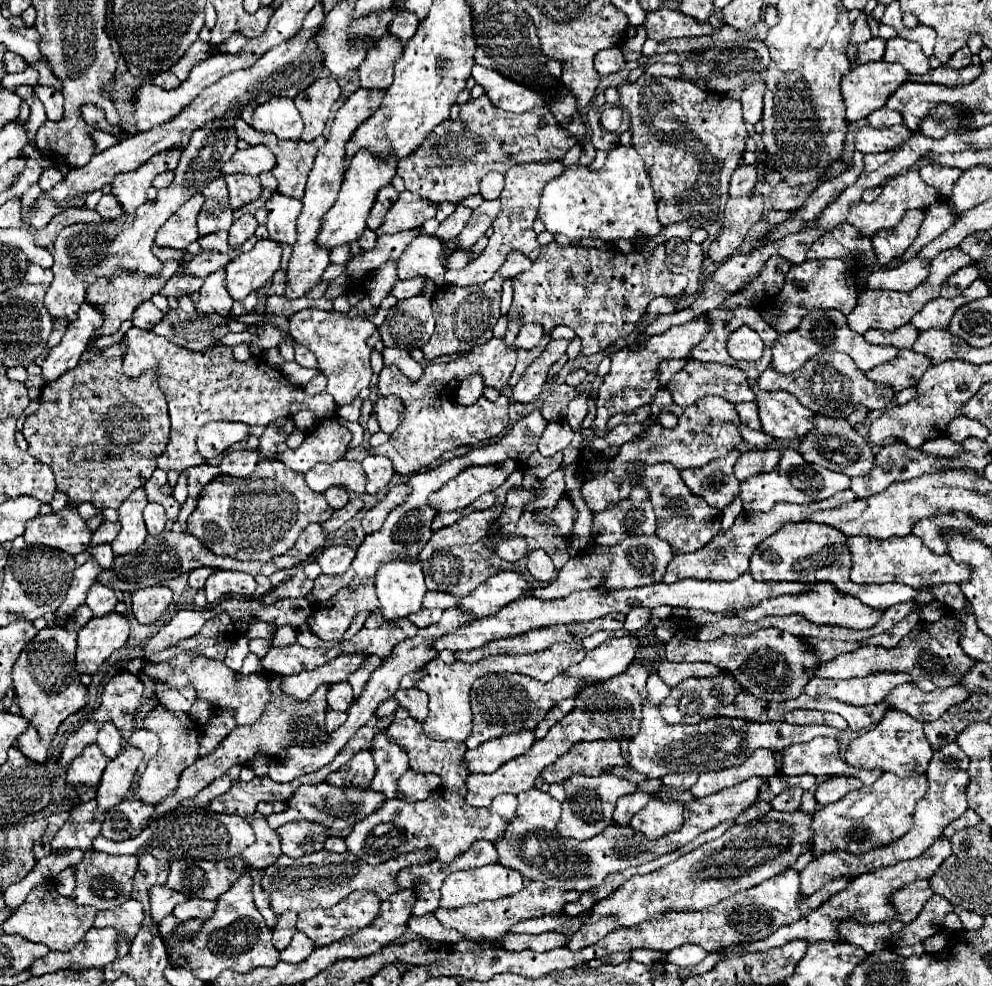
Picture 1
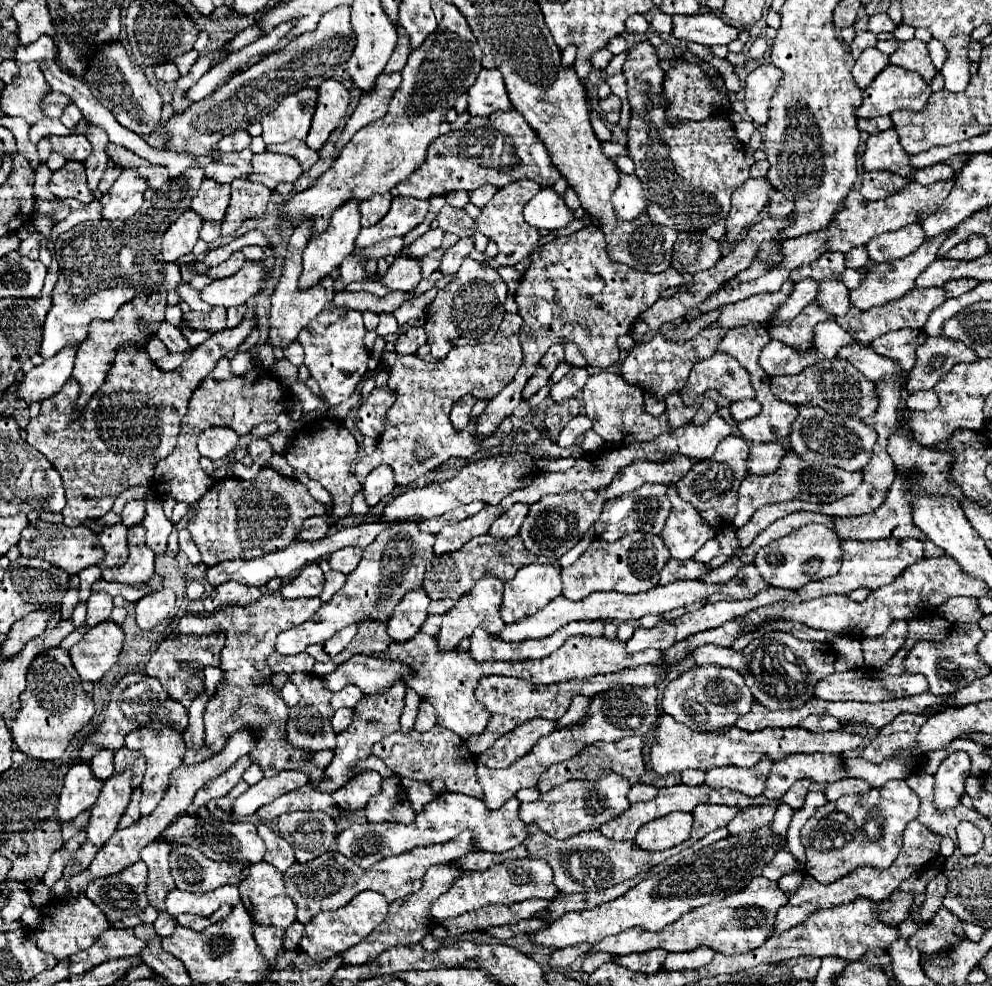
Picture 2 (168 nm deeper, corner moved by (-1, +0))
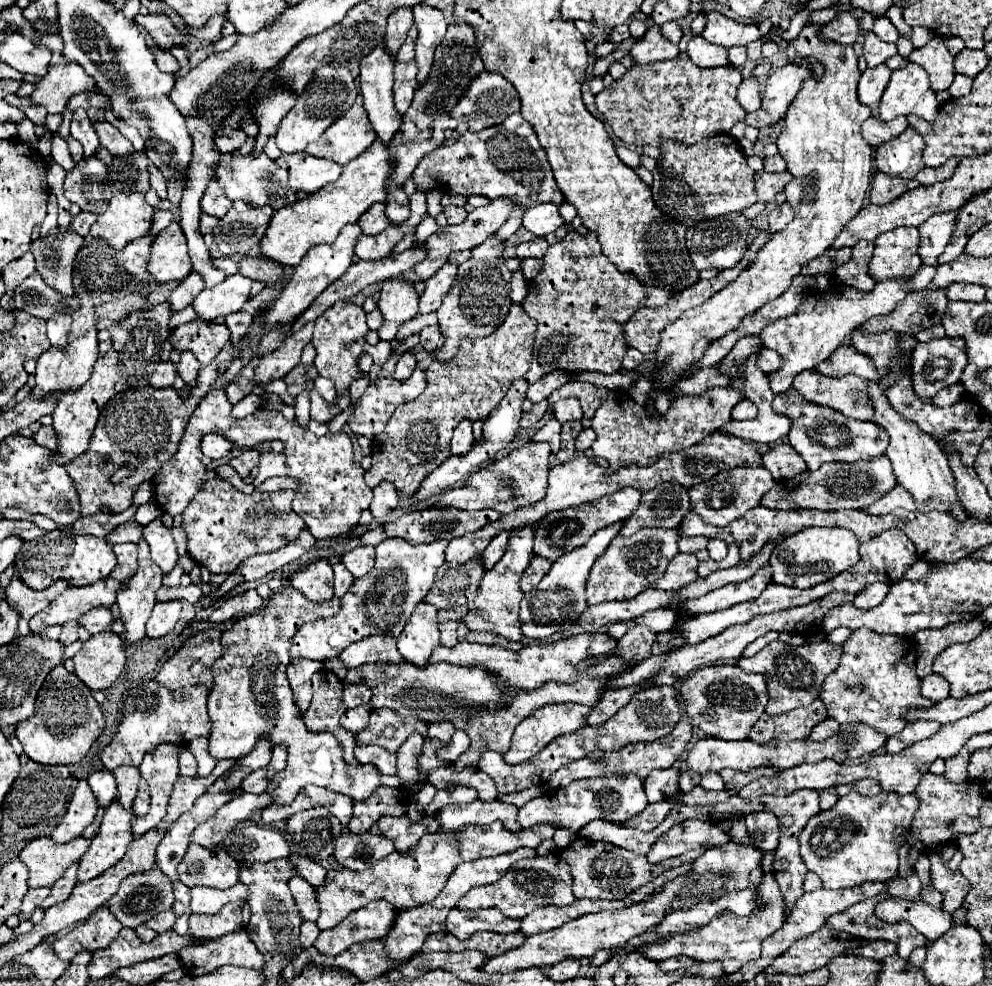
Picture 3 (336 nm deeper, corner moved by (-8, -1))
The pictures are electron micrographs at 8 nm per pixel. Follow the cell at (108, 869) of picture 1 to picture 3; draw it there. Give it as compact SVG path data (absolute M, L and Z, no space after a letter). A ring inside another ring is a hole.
M158 868L150 872L140 872L128 876L116 896L108 902L110 912L120 920L122 926L136 928L142 922L148 922L156 914L170 910L174 904L172 880L164 876Z

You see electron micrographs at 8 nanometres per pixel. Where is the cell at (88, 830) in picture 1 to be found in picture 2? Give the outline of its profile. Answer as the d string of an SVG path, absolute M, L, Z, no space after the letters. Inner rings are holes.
M79 831L79 833L77 833L71 841L67 841L61 849L53 851L51 861L49 861L49 869L47 869L45 877L43 877L43 883L45 883L47 887L53 887L53 883L63 875L63 867L67 865L67 861L71 859L71 855L83 845L83 841L85 841L85 833Z

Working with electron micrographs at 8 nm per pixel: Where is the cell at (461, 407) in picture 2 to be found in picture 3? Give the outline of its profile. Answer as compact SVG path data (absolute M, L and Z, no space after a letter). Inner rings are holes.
M464 422L464 424L458 424L454 436L452 436L452 444L450 444L450 452L452 456L458 456L458 454L466 454L474 444L474 434L472 434L472 424L470 422Z

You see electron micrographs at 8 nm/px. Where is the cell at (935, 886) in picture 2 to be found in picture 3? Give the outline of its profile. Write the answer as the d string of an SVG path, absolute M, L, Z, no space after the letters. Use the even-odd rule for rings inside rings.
M930 854L928 858L932 862L932 886L944 896L944 912L952 914L962 906L972 886L960 870L948 870L946 862L938 854Z

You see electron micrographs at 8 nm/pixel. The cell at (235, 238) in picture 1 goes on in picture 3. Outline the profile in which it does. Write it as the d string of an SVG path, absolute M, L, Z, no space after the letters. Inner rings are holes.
M190 272L176 288L174 288L174 292L172 292L172 296L170 296L170 310L172 312L180 312L180 310L184 310L186 306L190 306L192 304L192 300L194 300L194 296L200 292L204 288L204 282L202 282L202 278L196 274L196 272Z

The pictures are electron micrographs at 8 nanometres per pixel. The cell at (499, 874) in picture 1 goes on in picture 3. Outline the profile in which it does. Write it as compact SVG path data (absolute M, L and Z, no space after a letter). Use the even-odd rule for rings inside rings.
M536 856L532 860L516 862L514 868L506 872L504 878L500 878L496 884L488 886L476 886L472 888L464 898L460 898L458 908L460 910L480 910L480 908L496 908L506 918L522 920L532 910L542 906L570 906L574 902L572 894L572 874L570 866L558 858L558 856Z

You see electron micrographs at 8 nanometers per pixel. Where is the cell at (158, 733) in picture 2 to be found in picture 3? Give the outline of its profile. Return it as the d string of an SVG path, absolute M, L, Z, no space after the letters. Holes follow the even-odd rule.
M164 744L160 748L154 748L144 756L140 764L142 778L146 778L152 794L150 810L144 816L132 816L132 838L140 838L148 830L152 830L162 818L166 816L166 806L170 800L172 786L178 778L178 764L176 764L176 752L182 746Z

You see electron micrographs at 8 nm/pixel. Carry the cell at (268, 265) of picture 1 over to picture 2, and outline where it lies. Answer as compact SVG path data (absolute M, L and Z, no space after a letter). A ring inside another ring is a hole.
M245 261L245 265L225 279L211 281L203 291L201 299L209 305L237 307L249 301L263 285L267 277L267 265L263 261Z

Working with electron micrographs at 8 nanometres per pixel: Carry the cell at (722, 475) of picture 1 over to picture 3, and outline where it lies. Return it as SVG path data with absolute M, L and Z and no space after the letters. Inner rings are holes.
M760 466L760 468L734 468L732 472L722 472L720 476L714 476L712 480L704 484L696 484L696 488L690 488L690 510L694 510L698 516L702 516L704 522L714 526L726 526L732 520L744 516L748 510L756 508L762 500L762 496L774 486L772 474ZM730 476L736 476L736 484L730 482Z

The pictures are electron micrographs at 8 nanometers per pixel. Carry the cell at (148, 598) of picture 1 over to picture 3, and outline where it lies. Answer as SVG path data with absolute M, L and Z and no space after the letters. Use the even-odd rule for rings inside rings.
M178 600L156 602L156 606L152 608L152 614L150 614L150 620L146 624L148 638L162 638L168 632L172 632L178 618L180 618L180 602Z

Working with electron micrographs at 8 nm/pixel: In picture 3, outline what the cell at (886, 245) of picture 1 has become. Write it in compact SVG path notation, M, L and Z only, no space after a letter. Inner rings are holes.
M896 228L880 234L868 274L880 282L888 278L912 278L920 270L920 256L916 256L918 232L916 228Z

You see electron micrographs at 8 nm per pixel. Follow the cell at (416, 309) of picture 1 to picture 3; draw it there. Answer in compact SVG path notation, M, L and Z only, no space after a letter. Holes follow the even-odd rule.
M406 352L406 354L402 354L402 358L398 360L398 364L396 364L396 370L394 370L394 374L392 374L392 378L396 378L396 380L408 380L410 378L410 374L414 372L414 368L416 368L416 360L414 360L414 354L412 352Z

